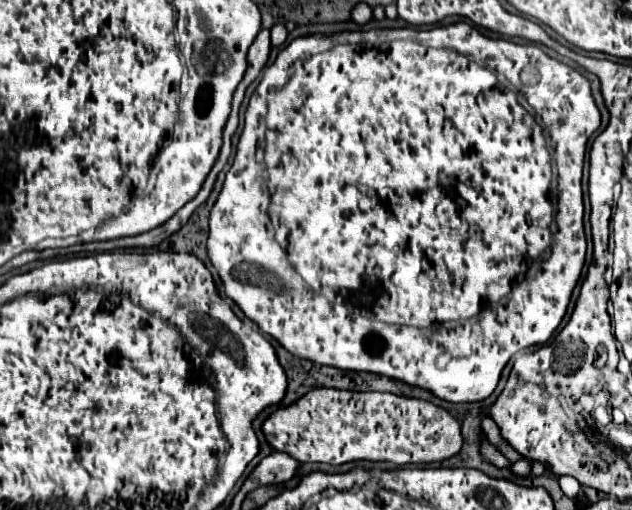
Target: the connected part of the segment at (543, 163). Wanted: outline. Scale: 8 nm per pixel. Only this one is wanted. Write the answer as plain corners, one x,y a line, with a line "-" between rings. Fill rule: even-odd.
458,21
458,23
454,23
454,25
448,25
448,27
436,27
436,29
428,29
428,31
416,31
416,29
410,29
410,27
404,27
404,29
370,29
370,31
344,31
344,33
342,33
342,35
344,35
344,37
346,37
346,39
344,39
344,41
350,41
350,43
342,43
342,45
336,45
336,47
330,47
330,49
326,49
326,51
322,51
322,47
314,47
314,45
308,45
308,47
304,47
304,49
302,49
302,51
298,51
298,47
294,47
294,40
293,40
293,41
291,41
291,42
290,42
290,44
288,44
288,45
287,45
287,46
286,46
286,48
284,48
284,49
283,49
283,50
282,50
282,51
281,51
281,52
280,52
280,53
279,53
279,55
278,55
278,57
276,57
276,60
275,60
275,61
274,61
274,63
273,63
273,64
272,64
272,65
270,65
270,66
268,66
268,67
267,67
267,68
266,68
266,69
265,69
265,70
264,70
264,73
263,73
263,76
262,76
262,77
263,77
263,78
262,78
262,80
261,80
261,81
260,81
260,83
259,83
259,84
258,84
258,86
257,86
257,88
256,88
256,90
255,90
255,91
254,91
254,94
253,94
253,95
252,95
252,96
251,96
251,98
250,98
250,101
249,101
249,104
248,104
248,107
247,107
247,111
246,111
246,112
245,112
245,121
244,121
244,129
242,129
242,133
240,133
240,139
238,139
238,145
236,145
236,157
234,157
234,163
232,163
232,167
230,167
230,171
228,171
228,173
226,173
226,179
224,179
224,185
222,185
222,191
220,191
220,195
218,195
218,199
216,199
216,203
214,203
214,207
212,207
212,211
210,211
210,217
208,217
208,223
210,223
210,225
208,225
208,243
206,243
206,249
208,249
208,257
210,257
210,261
212,261
212,265
214,265
214,267
216,267
216,271
218,271
218,275
220,275
220,281
222,281
222,285
224,285
224,291
226,291
226,295
228,295
228,297
230,297
230,299
232,299
232,301
234,301
234,303
236,303
236,305
238,305
238,307
240,307
240,309
242,309
242,313
244,313
244,315
246,315
246,317
248,317
248,319
252,319
252,321
254,321
254,323
258,323
258,327
260,327
260,329
262,329
262,331
264,331
264,333
268,333
268,335
270,335
270,337
274,337
274,339
276,339
276,341
278,341
278,343
280,343
280,345
282,345
282,347
284,347
284,349
288,349
288,351
290,351
290,353
294,353
294,355
298,355
298,357
302,357
302,359
308,359
308,361
314,361
314,363
320,363
320,365
330,365
330,367
338,367
338,369
352,369
352,371
368,371
368,373
378,373
378,375
386,375
386,377
392,377
392,379
400,379
400,381
404,381
404,383
410,383
410,385
418,385
418,387
424,387
424,389
430,389
430,391
432,391
432,393
434,393
434,395
438,395
438,397
440,397
440,399
444,399
444,401
452,401
452,403
472,403
472,401
484,401
484,399
486,399
486,397
490,397
490,395
492,395
492,393
494,393
494,389
496,389
496,385
498,385
498,381
500,381
500,375
502,375
502,369
504,369
504,367
506,367
506,363
508,363
508,361
510,361
510,357
512,357
512,355
514,355
514,353
518,353
518,351
520,351
520,349
524,349
524,347
530,347
530,345
542,345
542,343
546,343
546,341
548,341
548,339
550,339
550,337
552,337
552,333
554,333
554,331
556,331
556,327
558,327
558,325
560,325
560,321
562,321
562,317
564,317
564,315
566,315
566,309
568,309
568,305
570,305
570,297
572,297
572,291
574,291
574,287
576,287
576,283
578,283
578,281
580,281
580,273
582,273
582,267
584,267
584,255
586,255
586,249
587,249
587,241
586,241
586,235
584,235
584,220
583,220
583,218
584,218
584,202
583,202
583,192
582,192
582,185
580,185
580,181
582,181
582,176
583,176
583,164
584,164
584,159
585,159
585,155
586,155
586,147
587,147
587,143
588,143
588,139
589,139
589,138
590,138
590,136
591,136
591,135
592,135
592,133
594,133
594,131
596,131
596,129
598,129
598,127
600,127
600,111
598,111
598,107
596,107
596,103
594,103
594,97
592,97
592,91
590,91
590,83
588,83
588,79
586,79
586,77
584,77
584,75
582,75
582,73
578,73
578,71
576,71
576,69
574,69
574,67
570,67
570,65
564,65
564,63
560,63
560,61
558,61
558,59
554,59
554,57
548,57
548,55
546,55
546,53
544,53
544,51
542,51
542,49
540,49
540,47
536,47
536,45
520,45
520,43
512,43
512,41
508,41
508,39
496,39
496,37
488,37
488,35
484,35
484,33
482,33
482,31
480,31
480,29
476,29
476,27
474,27
474,25
470,25
470,23
466,23
466,21
-
530,65
532,65
532,67
534,67
534,71
538,71
538,75
540,75
540,79
538,79
538,83
536,83
536,85
528,85
528,87
526,87
526,85
522,85
522,83
520,83
520,71
522,71
522,69
524,69
524,67
530,67
-
498,75
504,75
504,77
506,77
506,81
508,81
508,83
512,83
512,85
514,85
514,87
516,87
516,89
518,89
518,91
520,91
520,93
524,93
524,97
526,97
526,101
528,101
528,103
530,103
530,105
532,105
532,107
534,107
534,111
536,111
536,115
532,115
532,113
530,113
530,111
528,111
528,109
526,109
526,107
524,107
524,105
522,105
522,103
520,103
520,95
518,95
518,91
516,91
516,89
512,89
512,85
508,85
508,83
500,83
500,79
498,79
-
544,127
548,127
548,129
550,129
550,137
552,137
552,141
554,141
554,157
556,157
556,163
558,163
558,199
556,199
556,193
552,193
552,191
550,191
550,183
552,183
552,155
550,155
550,151
548,151
548,143
546,143
546,135
544,135
-
262,135
264,135
264,143
266,143
266,147
264,147
264,167
266,167
266,169
264,169
264,167
262,167
262,163
260,163
260,161
262,161
-
262,169
264,169
264,175
266,175
266,189
264,189
264,185
258,185
258,183
256,183
256,179
258,179
258,177
260,177
260,181
264,181
264,177
262,177
-
536,259
540,259
540,263
538,263
538,273
536,273
536,275
534,275
534,279
530,279
530,277
526,277
526,269
528,269
528,263
530,263
530,261
536,261
-
438,355
446,355
446,357
450,357
450,359
448,359
448,361
446,361
446,365
444,365
444,367
440,367
440,365
438,365
438,361
436,361
436,359
438,359

